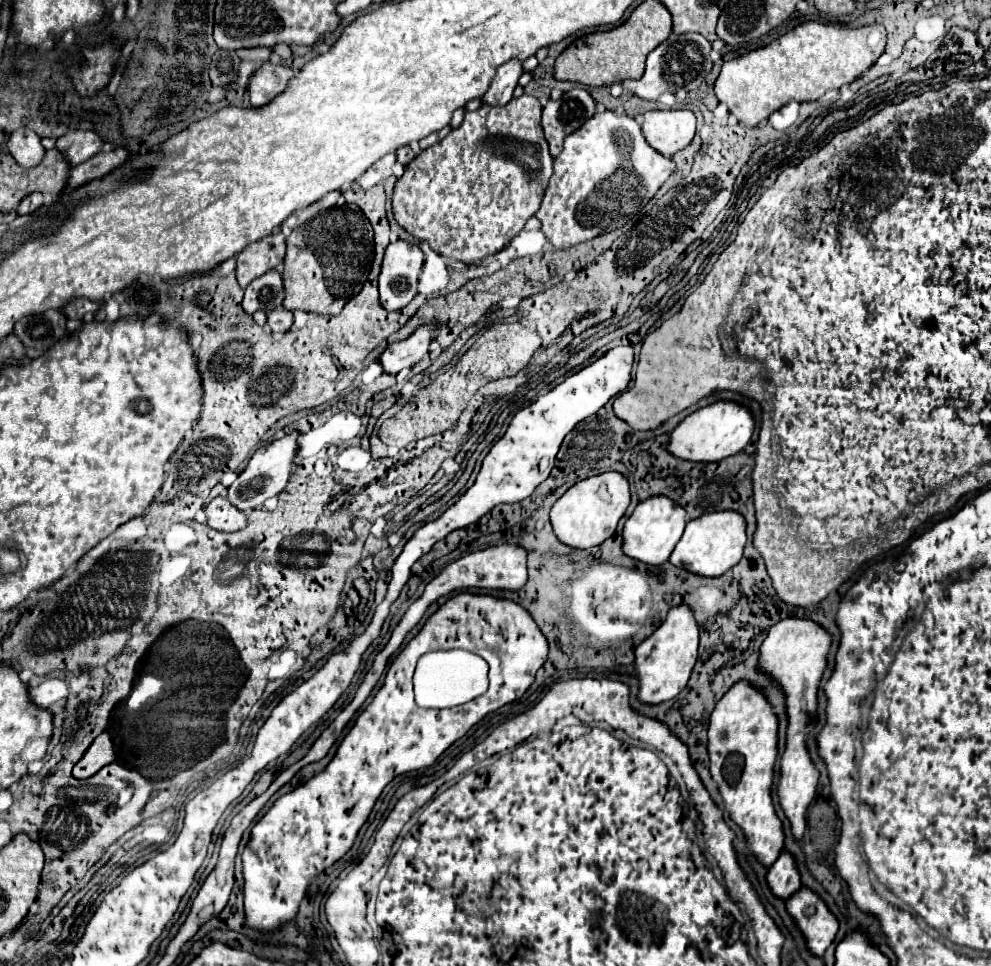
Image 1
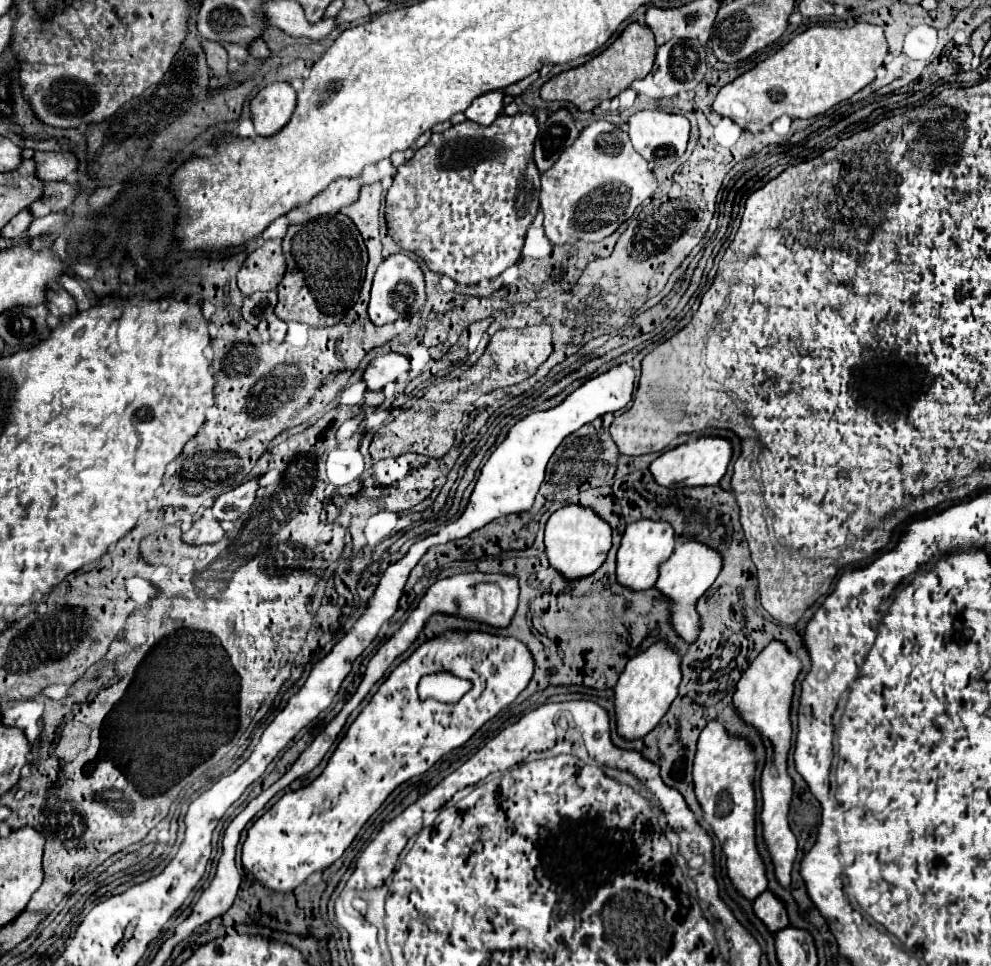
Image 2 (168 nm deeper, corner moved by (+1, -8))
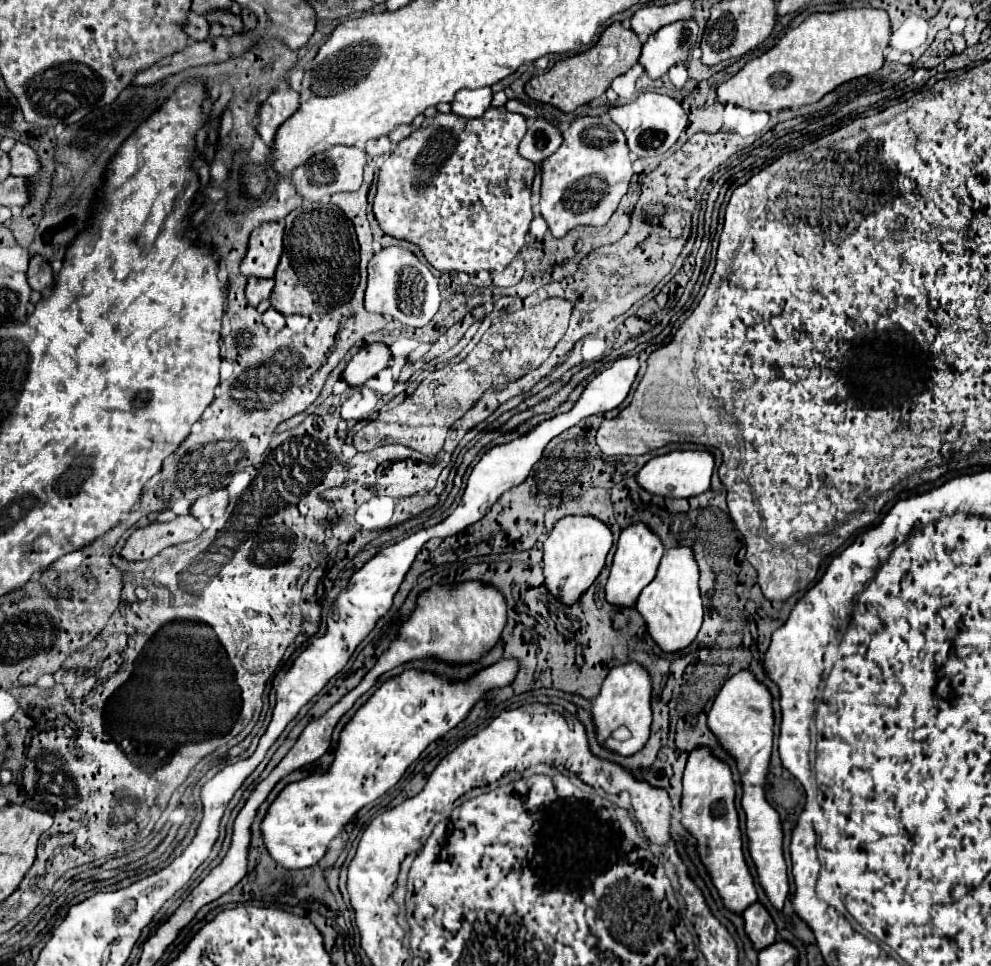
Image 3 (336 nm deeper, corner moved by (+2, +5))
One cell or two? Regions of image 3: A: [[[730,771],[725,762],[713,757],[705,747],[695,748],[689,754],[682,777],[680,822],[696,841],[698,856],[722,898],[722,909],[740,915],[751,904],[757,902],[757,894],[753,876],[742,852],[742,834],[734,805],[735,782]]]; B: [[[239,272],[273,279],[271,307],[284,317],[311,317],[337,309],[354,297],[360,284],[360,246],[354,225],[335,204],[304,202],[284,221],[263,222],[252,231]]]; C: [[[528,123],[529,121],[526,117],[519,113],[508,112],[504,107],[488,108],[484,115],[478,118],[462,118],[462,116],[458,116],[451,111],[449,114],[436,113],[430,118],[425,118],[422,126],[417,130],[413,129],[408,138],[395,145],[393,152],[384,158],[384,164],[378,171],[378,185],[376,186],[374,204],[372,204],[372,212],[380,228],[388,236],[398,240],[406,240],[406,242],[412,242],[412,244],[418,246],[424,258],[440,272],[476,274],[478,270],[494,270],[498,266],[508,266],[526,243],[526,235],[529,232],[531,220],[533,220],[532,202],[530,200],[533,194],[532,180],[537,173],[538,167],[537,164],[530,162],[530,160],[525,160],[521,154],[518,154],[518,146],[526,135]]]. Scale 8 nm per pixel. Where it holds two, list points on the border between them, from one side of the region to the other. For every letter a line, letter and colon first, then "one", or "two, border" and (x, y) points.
A: one
B: two, border (284, 221), (282, 250), (273, 278)
C: one

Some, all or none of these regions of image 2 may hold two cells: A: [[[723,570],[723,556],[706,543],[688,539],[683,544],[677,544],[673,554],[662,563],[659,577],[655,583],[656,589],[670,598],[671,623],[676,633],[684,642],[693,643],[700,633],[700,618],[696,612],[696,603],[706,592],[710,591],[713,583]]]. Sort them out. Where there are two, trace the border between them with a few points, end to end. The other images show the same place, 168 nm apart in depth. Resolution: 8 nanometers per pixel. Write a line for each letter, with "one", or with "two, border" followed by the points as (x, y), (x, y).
A: one

